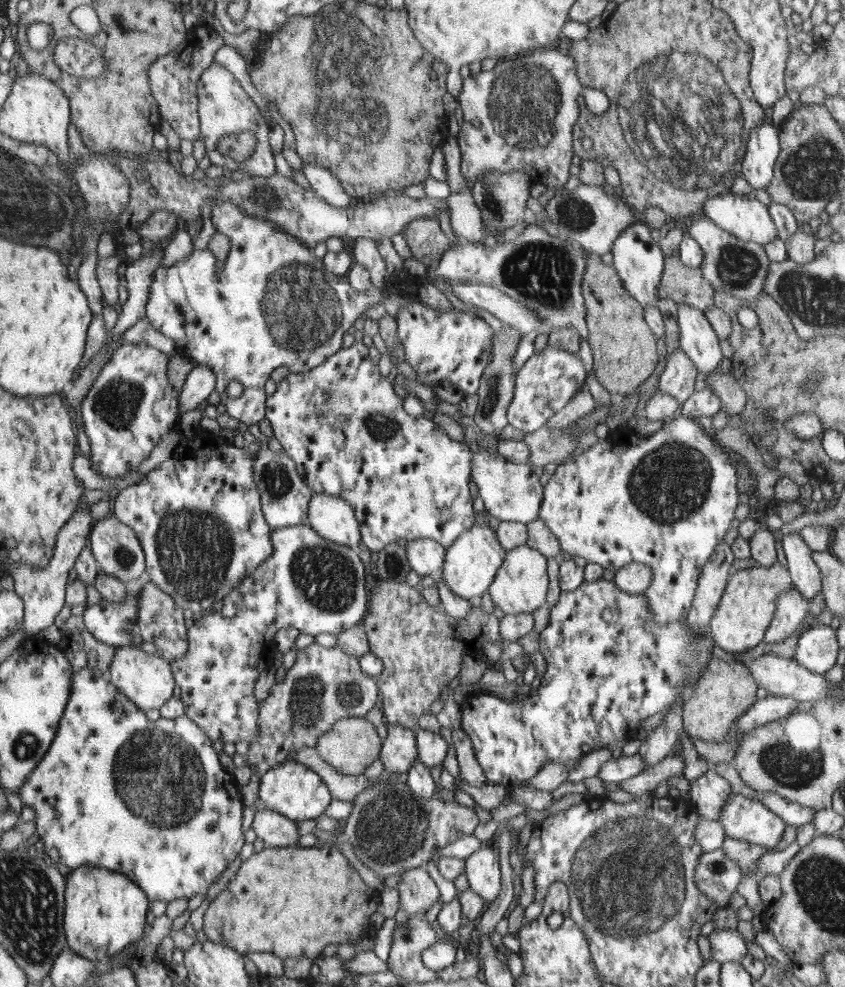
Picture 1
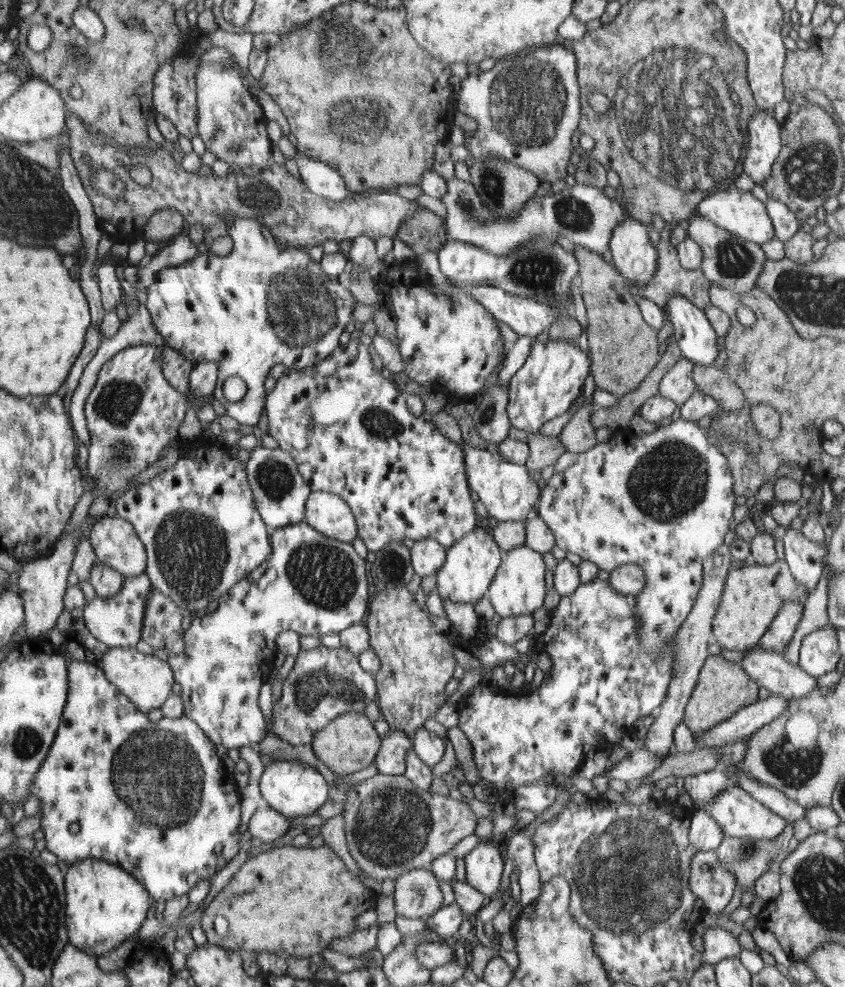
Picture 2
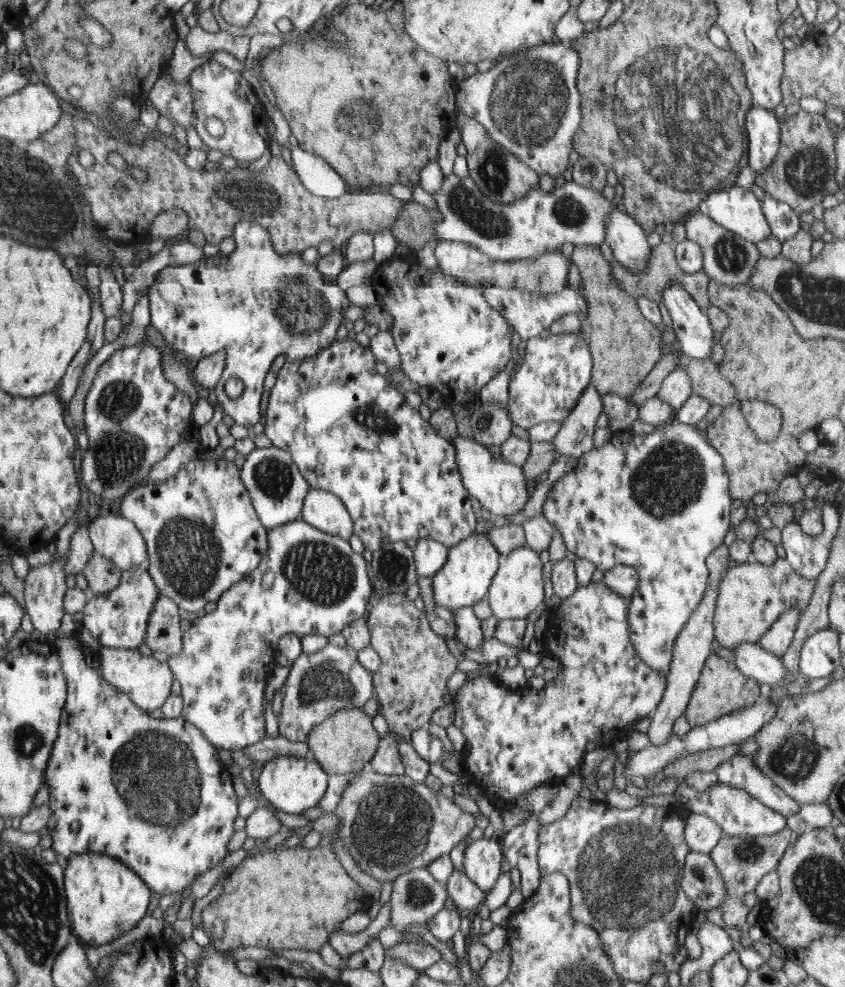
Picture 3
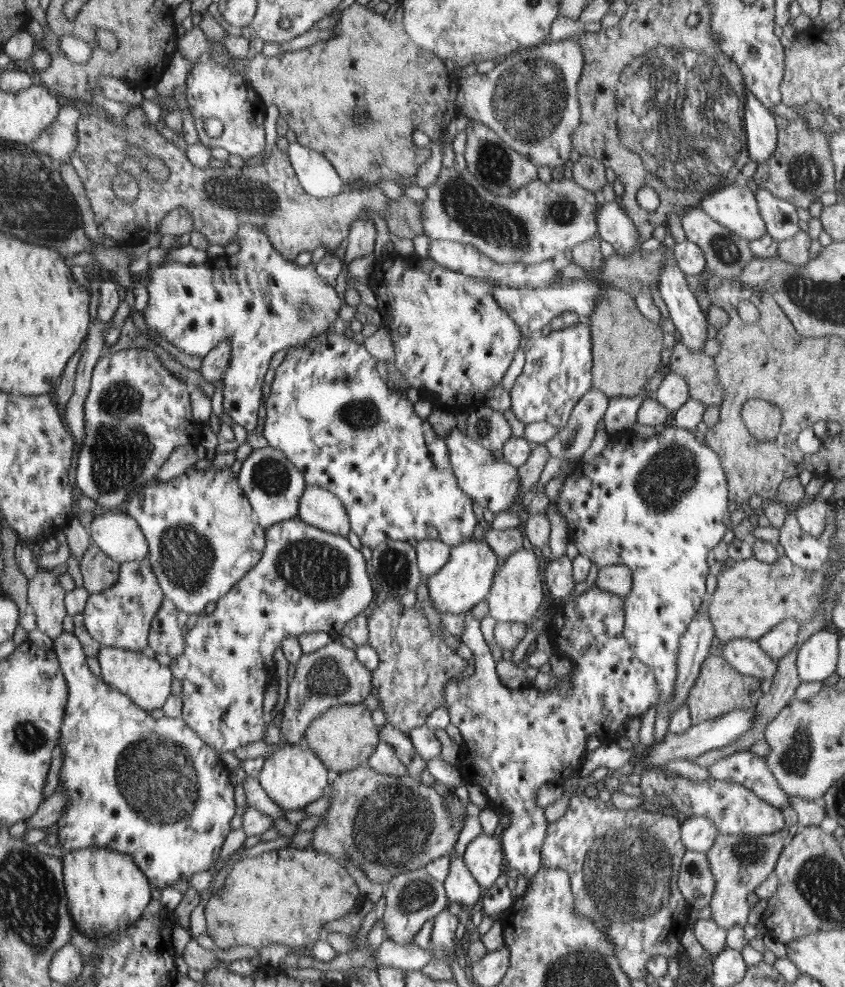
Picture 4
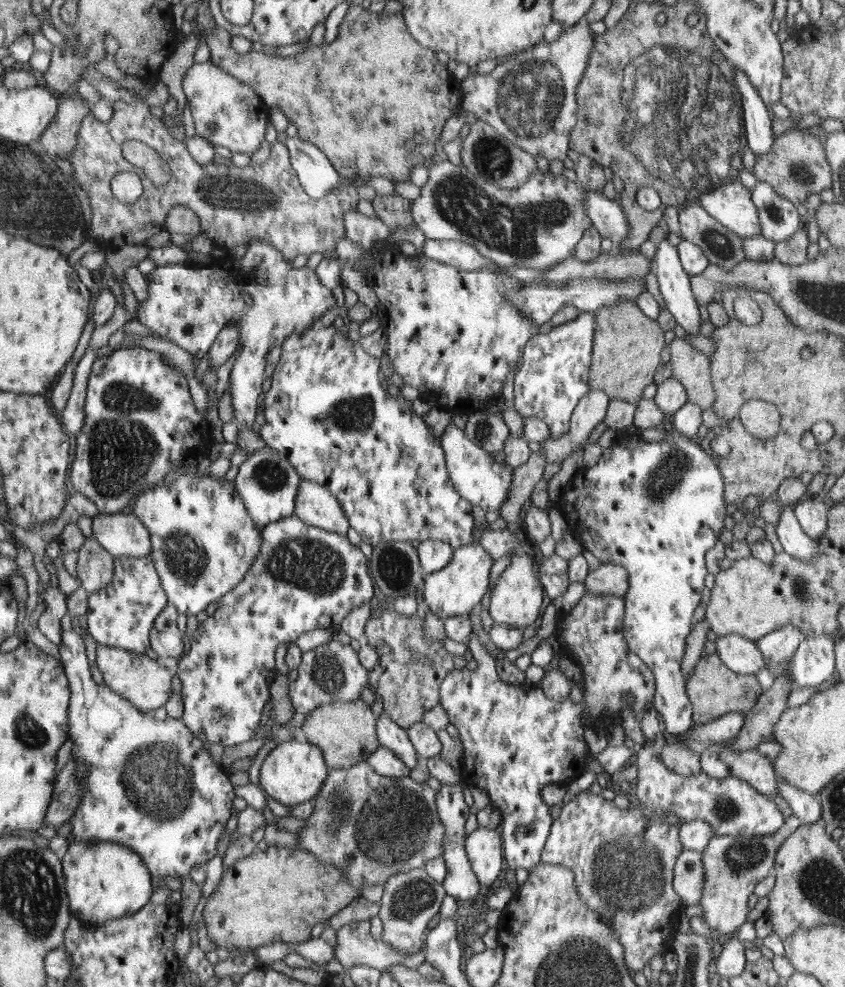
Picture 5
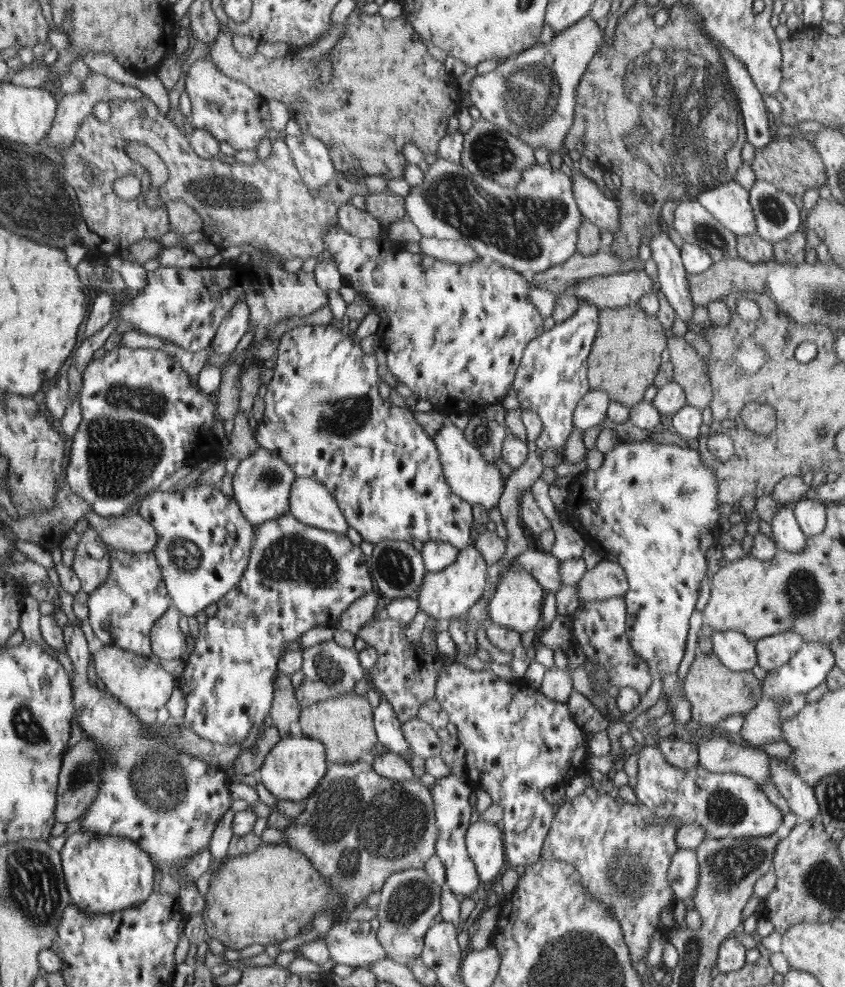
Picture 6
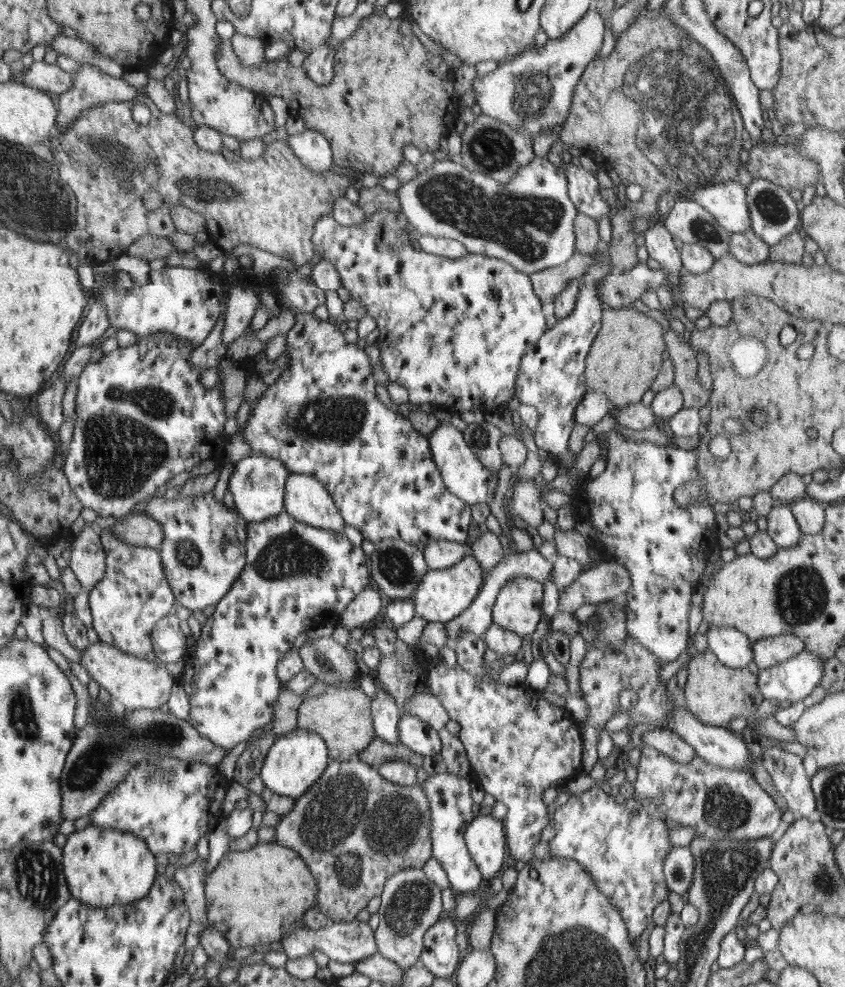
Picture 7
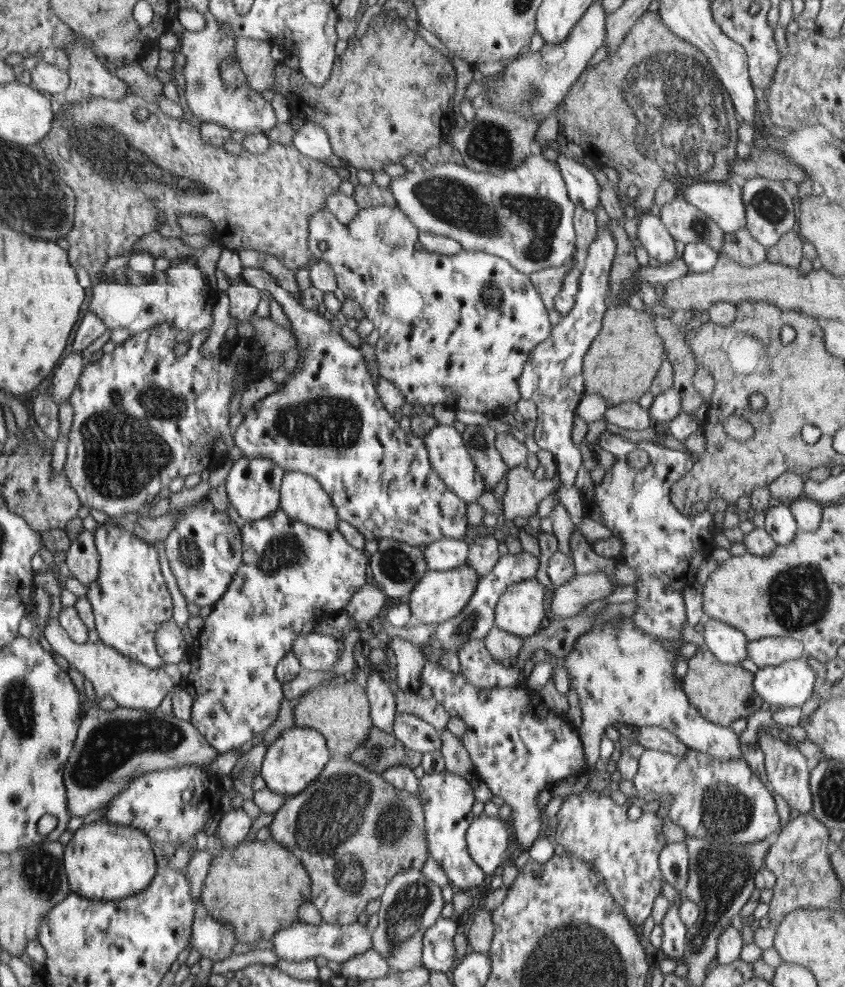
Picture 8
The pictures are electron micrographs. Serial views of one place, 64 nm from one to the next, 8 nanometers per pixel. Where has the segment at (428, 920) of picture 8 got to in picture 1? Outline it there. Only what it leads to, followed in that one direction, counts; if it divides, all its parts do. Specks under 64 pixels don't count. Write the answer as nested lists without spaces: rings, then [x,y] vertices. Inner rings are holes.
[[[424,867],[404,872],[397,890],[398,908],[404,909],[408,916],[427,912],[441,898],[439,889]]]

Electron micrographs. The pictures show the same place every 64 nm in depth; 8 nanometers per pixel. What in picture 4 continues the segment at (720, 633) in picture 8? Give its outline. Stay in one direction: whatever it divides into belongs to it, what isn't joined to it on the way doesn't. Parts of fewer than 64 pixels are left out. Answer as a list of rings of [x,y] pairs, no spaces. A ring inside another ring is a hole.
[[[734,638],[730,642],[722,643],[722,651],[726,661],[746,676],[762,680],[773,679],[776,676],[777,662],[760,648],[758,641]]]

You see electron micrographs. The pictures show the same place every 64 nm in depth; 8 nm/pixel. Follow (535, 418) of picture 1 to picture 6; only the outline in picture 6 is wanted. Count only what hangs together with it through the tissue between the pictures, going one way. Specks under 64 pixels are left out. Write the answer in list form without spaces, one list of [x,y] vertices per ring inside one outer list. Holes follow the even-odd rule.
[[[580,303],[578,311],[565,322],[556,323],[541,337],[534,338],[525,349],[521,366],[513,382],[520,409],[535,414],[542,422],[542,432],[534,441],[538,451],[562,447],[573,432],[573,413],[578,402],[590,390],[588,379],[589,355],[600,326],[598,308]]]

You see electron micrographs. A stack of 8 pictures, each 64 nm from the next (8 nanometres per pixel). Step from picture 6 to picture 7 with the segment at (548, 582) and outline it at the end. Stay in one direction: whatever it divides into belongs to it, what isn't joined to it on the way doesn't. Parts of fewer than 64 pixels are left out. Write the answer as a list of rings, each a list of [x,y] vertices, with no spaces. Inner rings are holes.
[[[536,549],[521,554],[506,553],[503,560],[498,562],[494,568],[485,574],[485,582],[482,582],[481,592],[477,595],[477,598],[474,598],[473,604],[464,613],[460,614],[460,616],[453,618],[445,624],[450,644],[458,641],[460,633],[472,633],[480,636],[486,632],[486,629],[493,623],[493,608],[496,597],[498,597],[498,591],[500,591],[504,583],[508,582],[508,579],[514,577],[528,577],[538,580],[542,584],[546,580],[552,582],[554,581],[554,577],[552,577],[552,561],[546,560]]]

